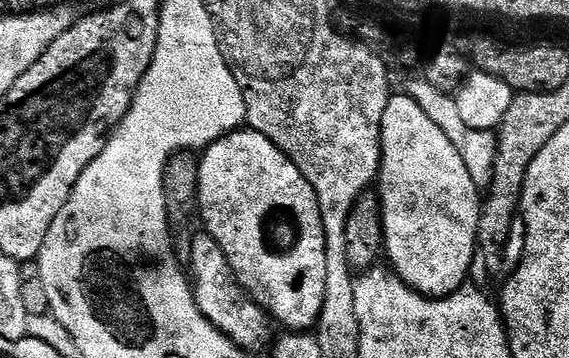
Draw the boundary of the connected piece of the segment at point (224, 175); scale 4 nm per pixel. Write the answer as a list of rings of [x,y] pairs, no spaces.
[[[248,127],[235,129],[233,132],[225,134],[218,141],[214,141],[208,149],[204,150],[199,158],[197,207],[199,210],[199,220],[201,219],[202,223],[205,224],[204,232],[208,236],[213,237],[215,243],[219,243],[219,247],[223,247],[223,255],[227,255],[227,263],[233,268],[233,275],[241,284],[241,288],[262,309],[268,312],[270,318],[278,326],[280,326],[279,324],[285,325],[281,327],[289,331],[312,330],[323,311],[323,303],[327,295],[327,251],[325,250],[323,219],[321,218],[319,203],[311,183],[307,183],[307,179],[303,179],[299,167],[295,167],[295,163],[291,163],[289,156],[283,151],[279,151],[279,147],[275,147],[275,143],[271,143],[271,139],[267,139],[267,135],[263,135],[259,131]]]

